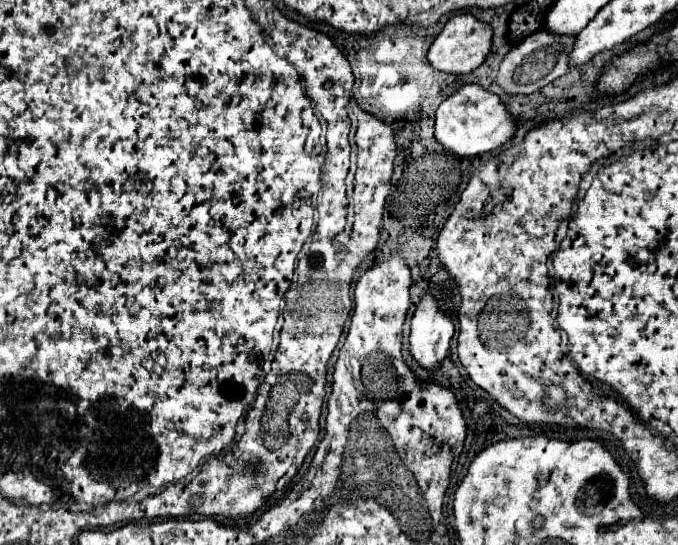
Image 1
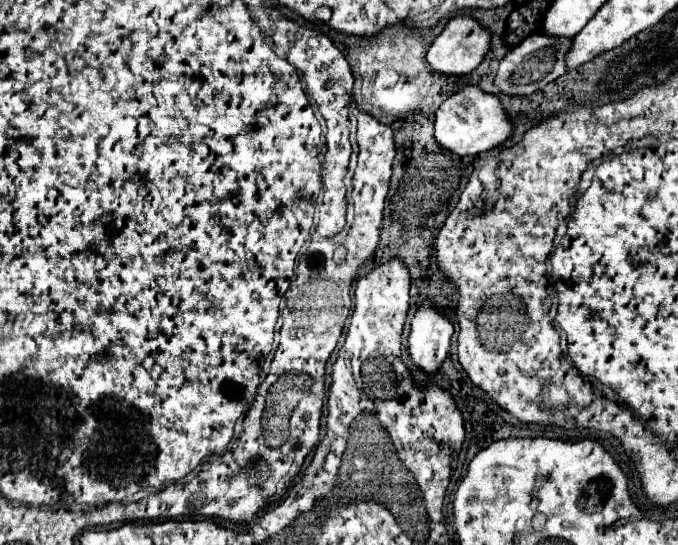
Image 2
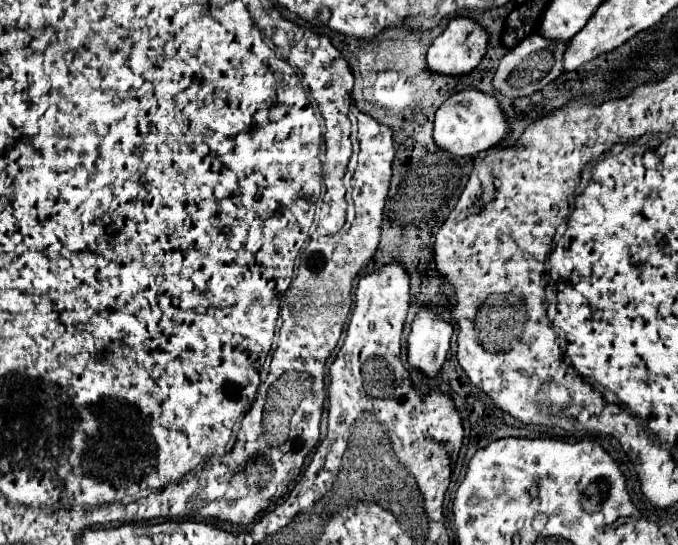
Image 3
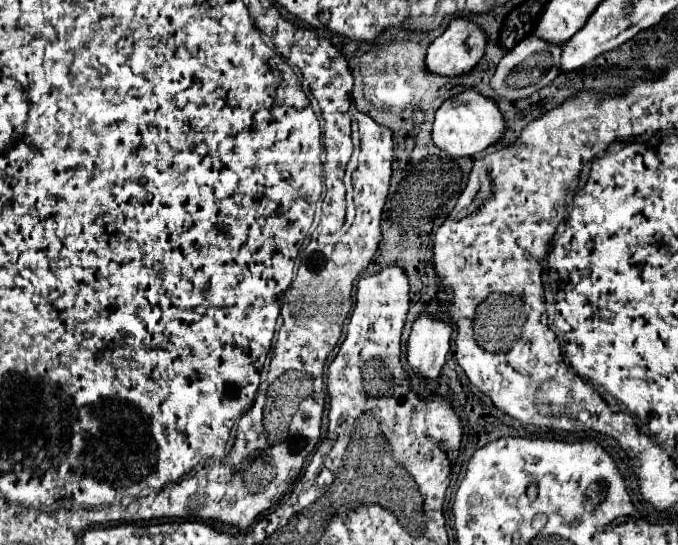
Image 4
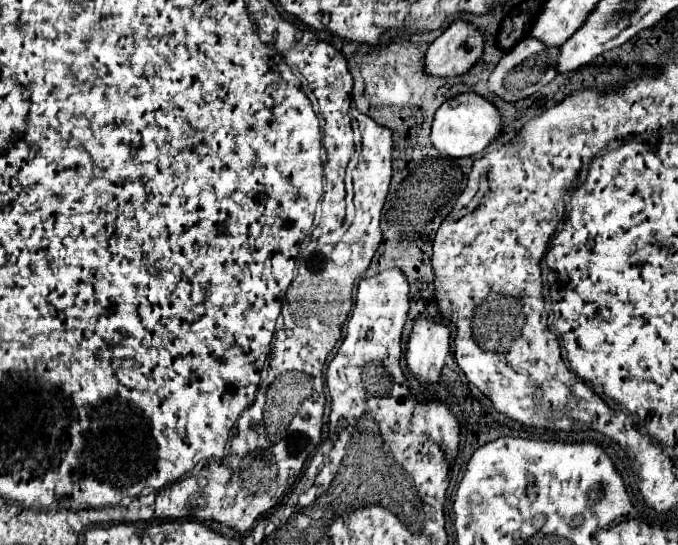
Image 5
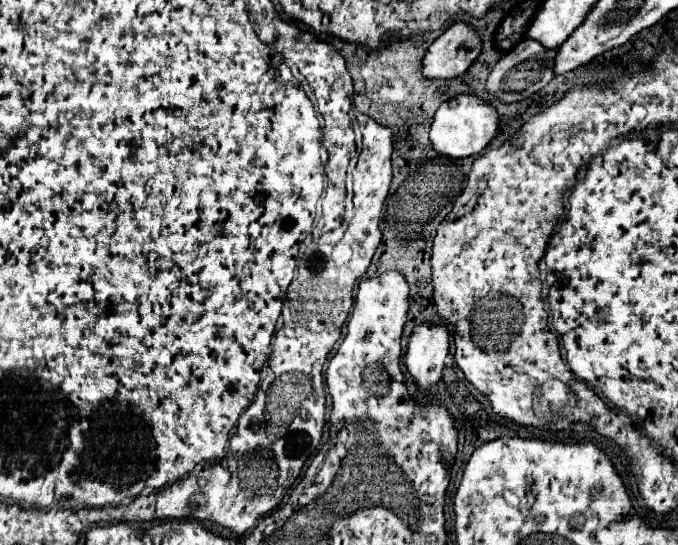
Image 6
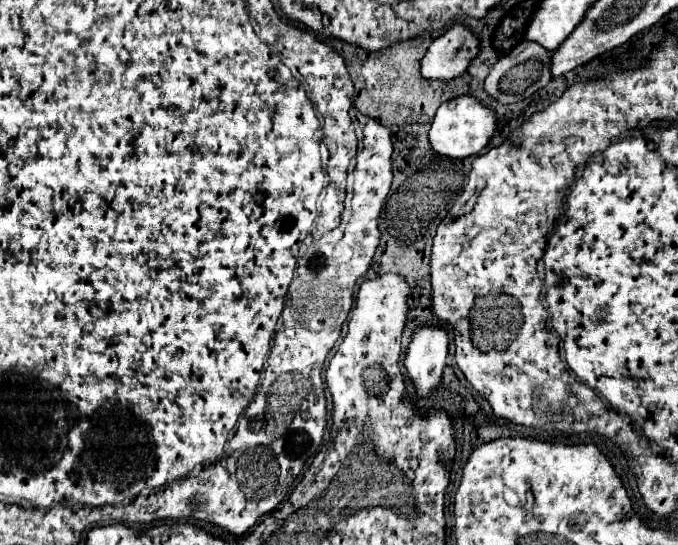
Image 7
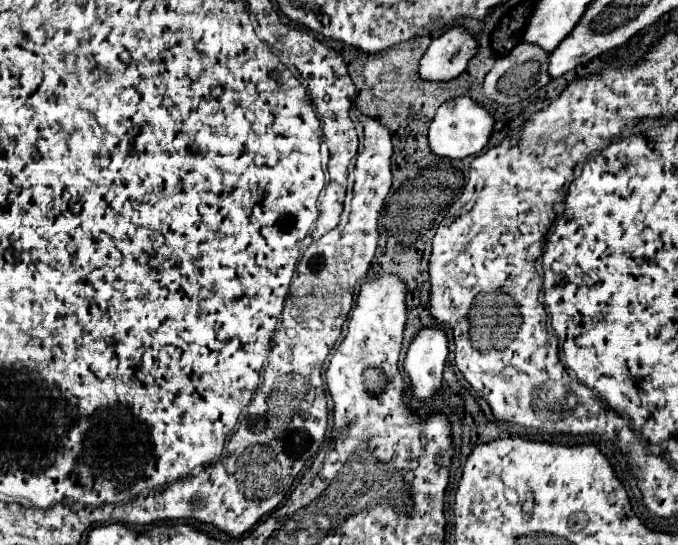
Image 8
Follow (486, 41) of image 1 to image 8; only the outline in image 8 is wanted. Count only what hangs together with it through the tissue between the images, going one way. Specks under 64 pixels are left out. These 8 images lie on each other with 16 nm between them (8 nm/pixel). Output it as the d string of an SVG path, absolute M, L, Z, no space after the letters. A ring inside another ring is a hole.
M460 26L450 28L442 36L438 36L426 50L426 54L420 60L420 78L428 82L448 82L456 76L460 76L466 70L468 60L476 54L476 40Z

